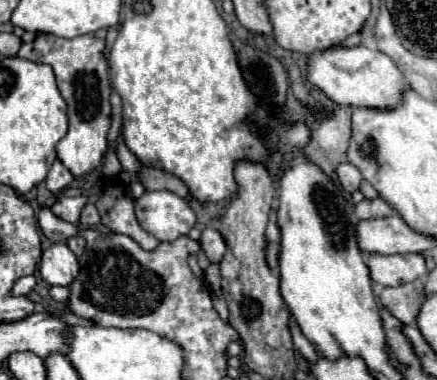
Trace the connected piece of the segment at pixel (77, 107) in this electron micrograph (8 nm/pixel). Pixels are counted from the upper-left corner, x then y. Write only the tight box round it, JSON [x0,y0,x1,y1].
[17,35,111,177]

